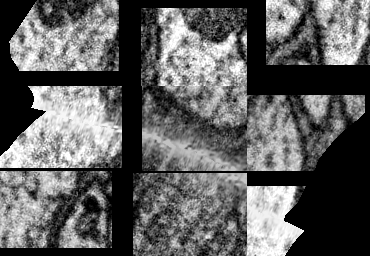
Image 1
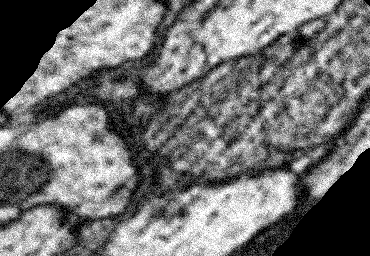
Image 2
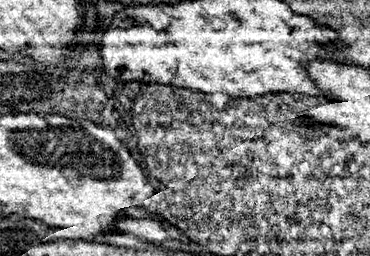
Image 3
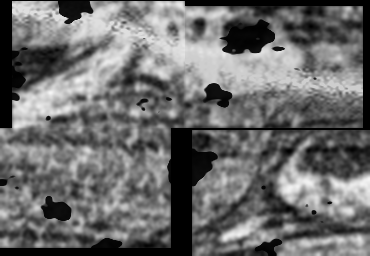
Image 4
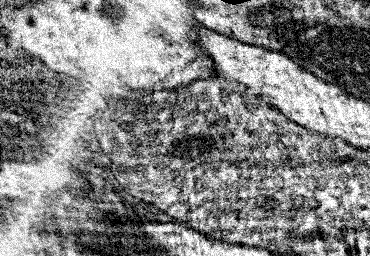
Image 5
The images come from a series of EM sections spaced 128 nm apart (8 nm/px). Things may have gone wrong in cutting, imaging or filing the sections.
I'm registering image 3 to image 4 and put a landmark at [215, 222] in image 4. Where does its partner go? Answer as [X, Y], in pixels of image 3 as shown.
[149, 215]

